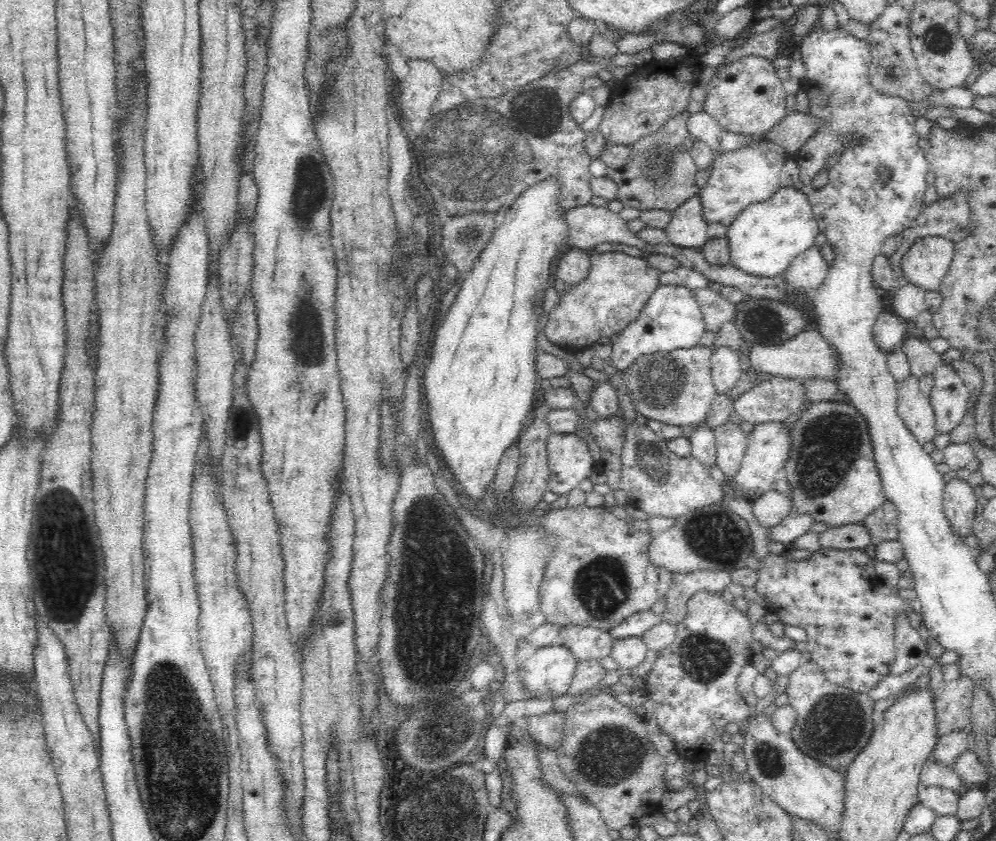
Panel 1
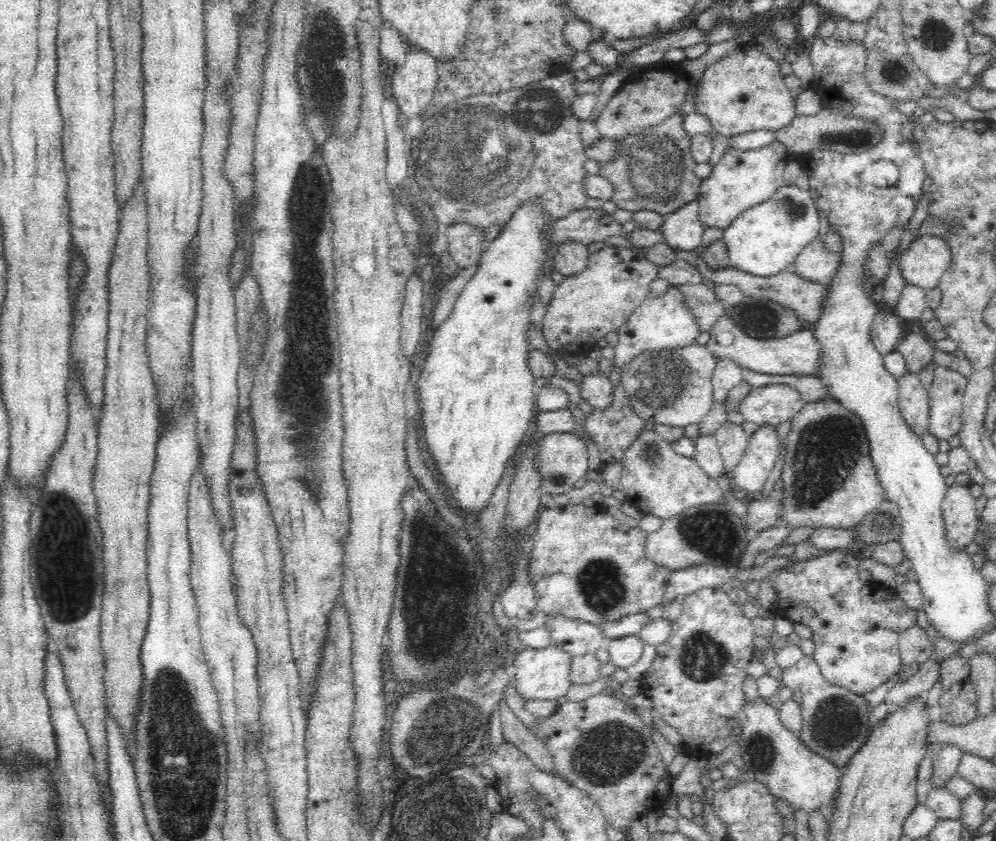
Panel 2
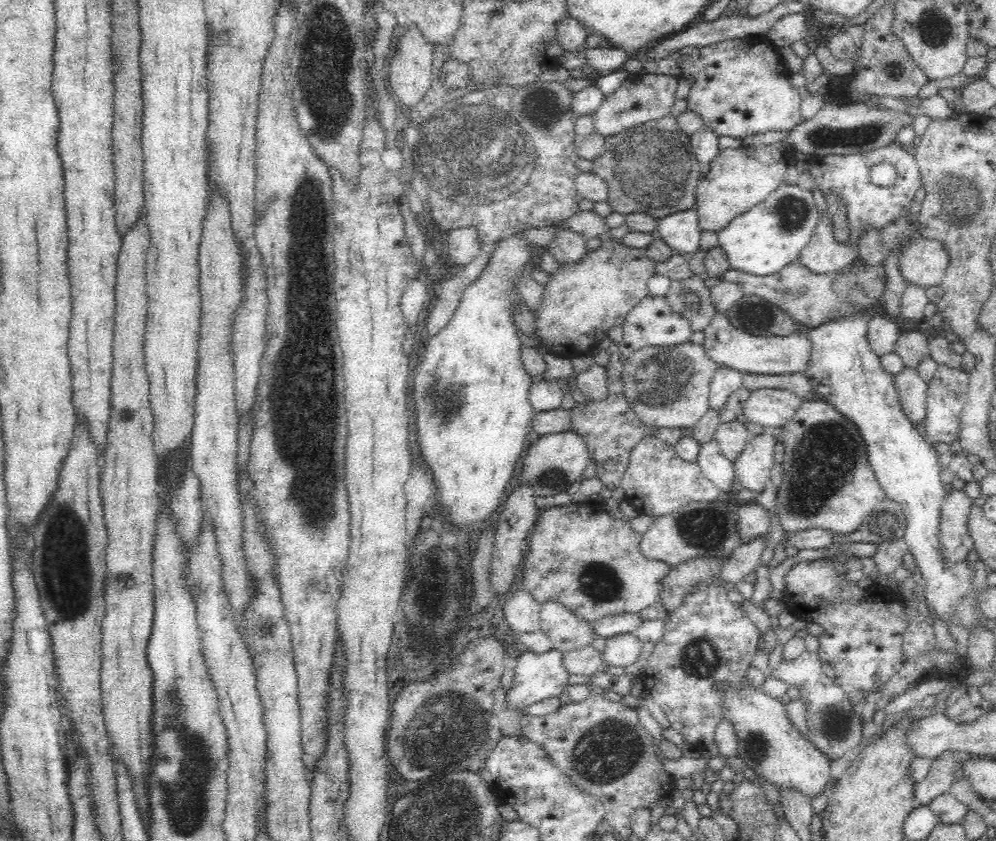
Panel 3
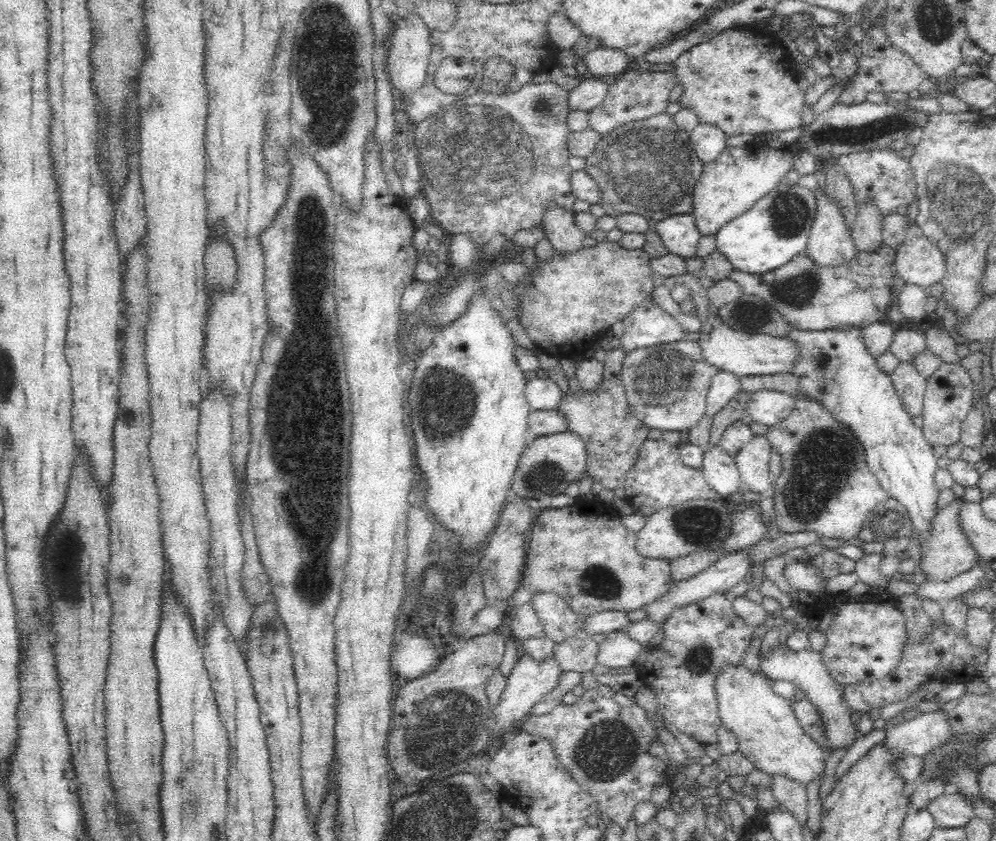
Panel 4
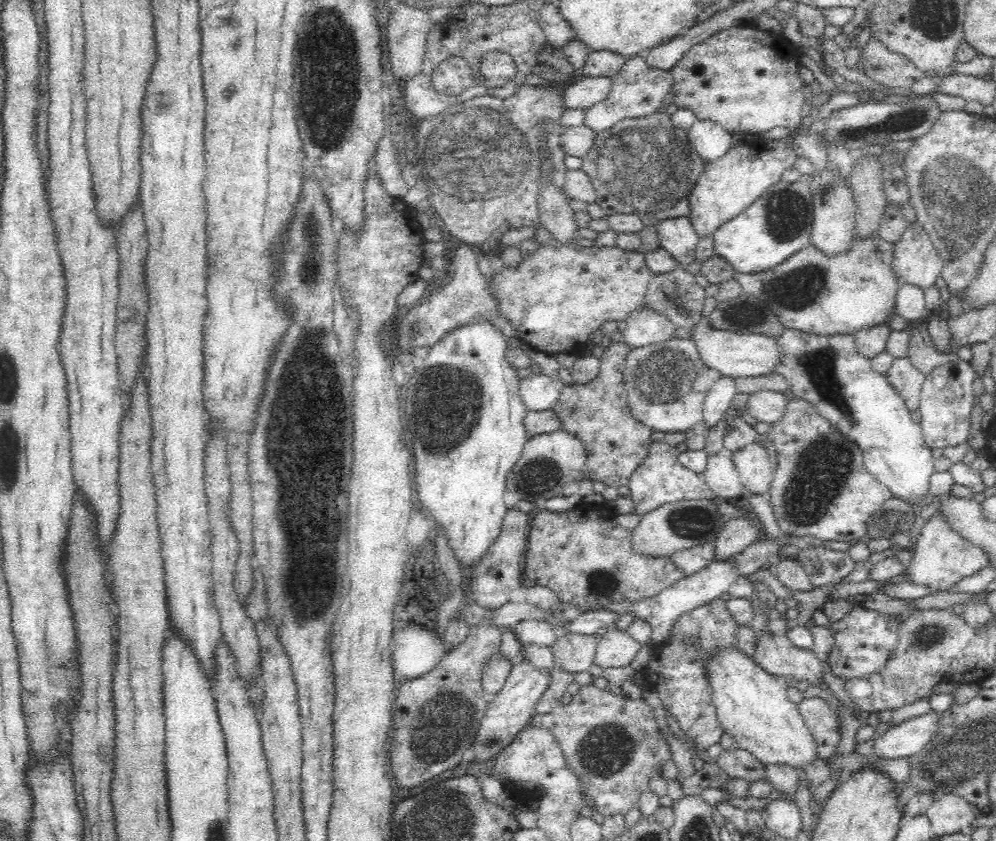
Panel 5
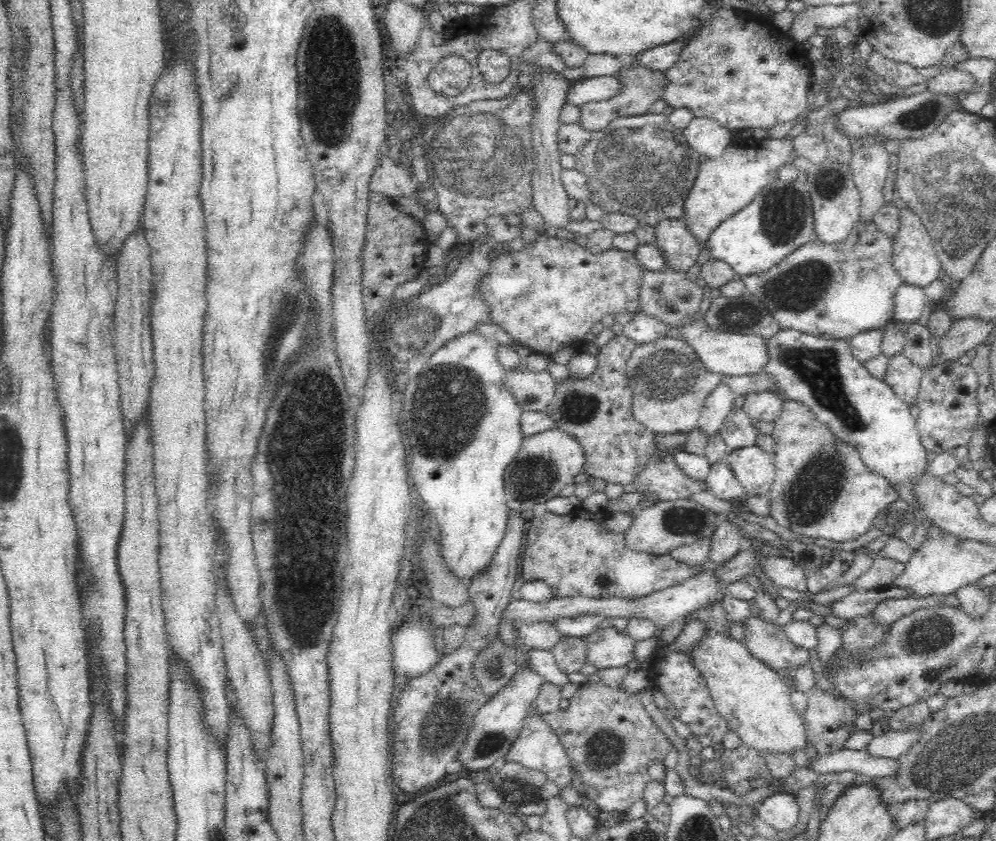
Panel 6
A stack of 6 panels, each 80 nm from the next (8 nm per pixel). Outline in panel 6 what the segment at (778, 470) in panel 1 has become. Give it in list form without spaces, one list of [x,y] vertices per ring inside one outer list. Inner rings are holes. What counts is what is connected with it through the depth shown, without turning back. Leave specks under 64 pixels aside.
[[[758,445],[740,447],[729,454],[728,464],[740,484],[745,488],[746,495],[768,495],[775,478],[773,457],[764,452]]]

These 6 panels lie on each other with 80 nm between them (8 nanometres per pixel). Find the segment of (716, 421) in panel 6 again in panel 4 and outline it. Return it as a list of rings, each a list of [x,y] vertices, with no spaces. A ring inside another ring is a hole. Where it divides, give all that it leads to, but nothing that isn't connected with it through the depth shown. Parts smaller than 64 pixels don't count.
[[[719,370],[716,376],[713,376],[706,399],[706,412],[714,416],[720,411],[736,392],[741,390],[740,376],[725,370]]]

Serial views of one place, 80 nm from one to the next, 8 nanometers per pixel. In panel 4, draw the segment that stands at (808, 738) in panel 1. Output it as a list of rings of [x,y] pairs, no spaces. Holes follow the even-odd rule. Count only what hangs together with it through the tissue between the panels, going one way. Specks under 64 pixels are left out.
[[[773,641],[769,644],[770,652],[760,659],[760,666],[764,676],[770,680],[784,680],[791,682],[798,689],[804,691],[806,700],[809,700],[819,713],[828,753],[849,748],[861,733],[857,729],[857,722],[852,721],[852,714],[843,698],[843,686],[836,682],[826,670],[821,659],[821,653],[810,650],[802,652],[790,651],[786,645],[776,648]]]

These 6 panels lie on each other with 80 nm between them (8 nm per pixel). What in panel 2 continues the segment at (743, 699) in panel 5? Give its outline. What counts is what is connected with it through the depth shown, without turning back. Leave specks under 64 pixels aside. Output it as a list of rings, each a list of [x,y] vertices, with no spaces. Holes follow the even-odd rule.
[[[758,698],[752,704],[746,701],[744,708],[742,708],[742,714],[736,719],[739,724],[738,731],[741,733],[738,754],[741,755],[746,764],[746,770],[750,774],[750,778],[764,784],[774,798],[788,802],[788,806],[793,810],[802,809],[810,814],[820,809],[825,813],[826,817],[829,817],[828,814],[833,814],[835,809],[841,771],[834,763],[823,759],[821,756],[810,751],[808,747],[805,747],[802,741],[798,739],[797,734],[784,728],[784,725],[778,719],[777,710],[777,703],[765,704],[762,698]]]

